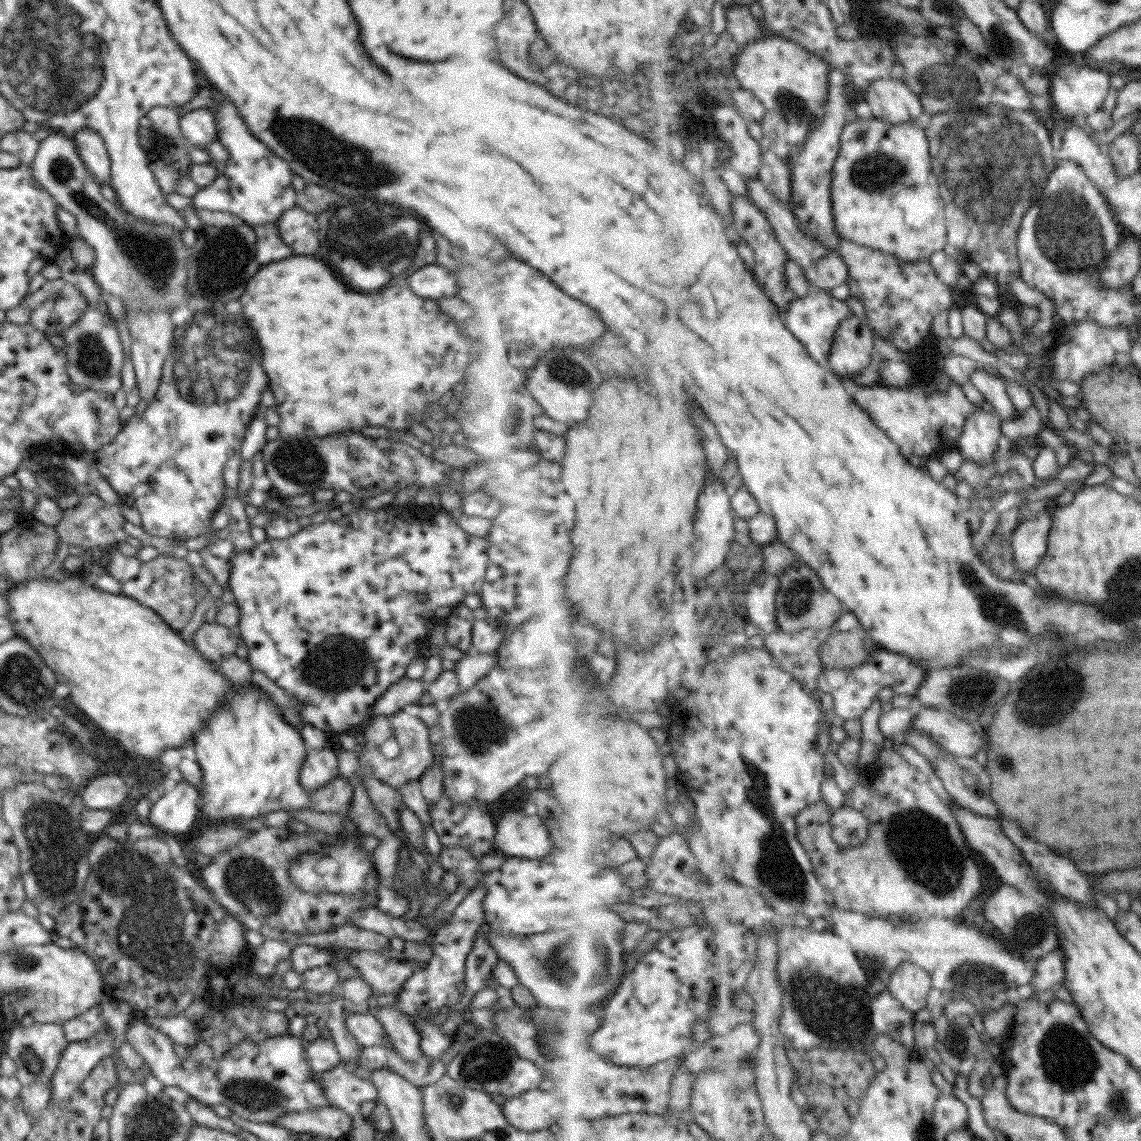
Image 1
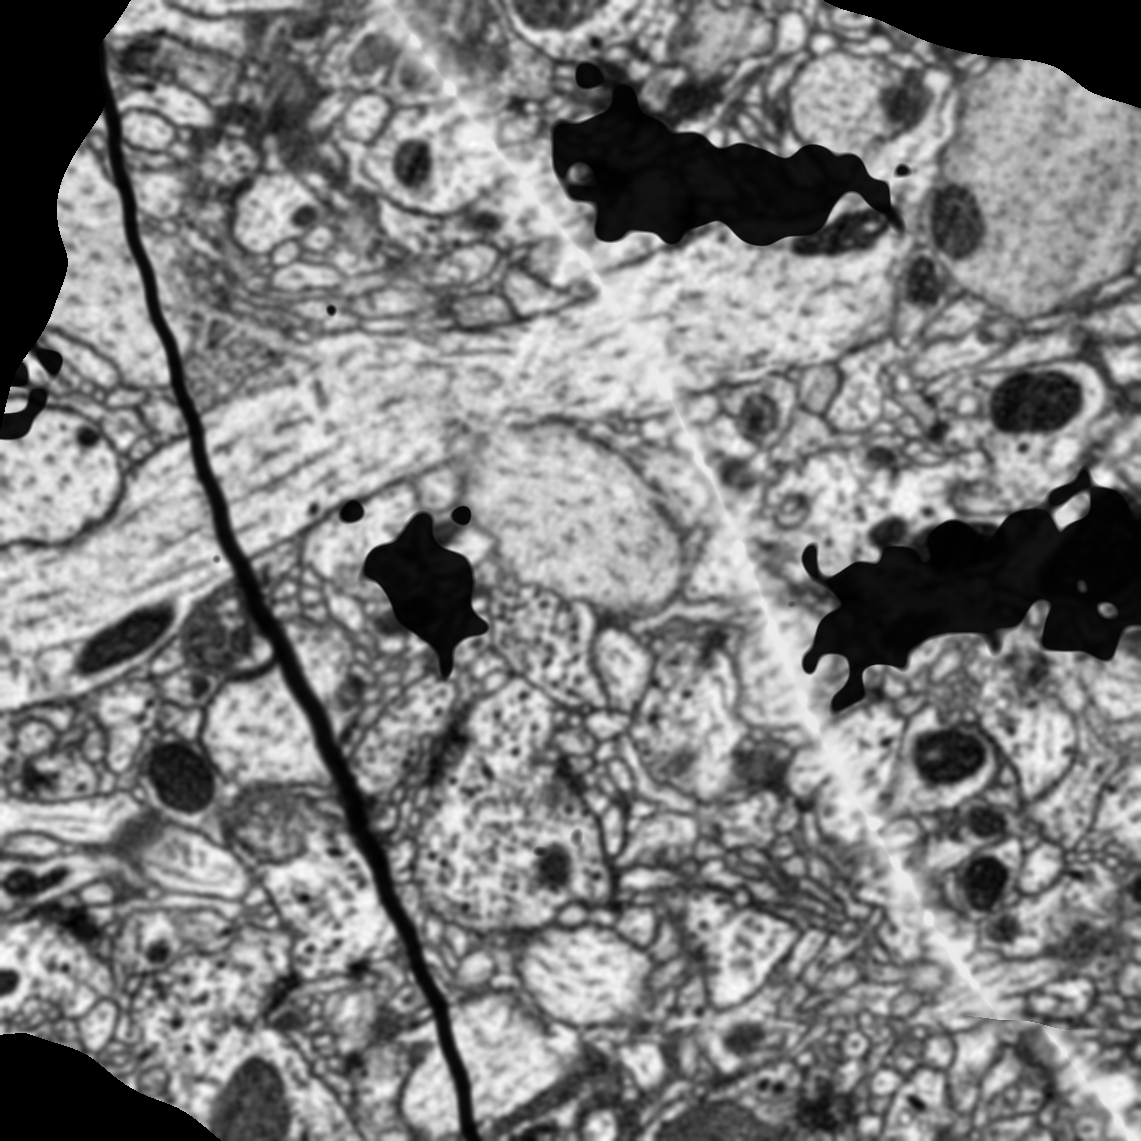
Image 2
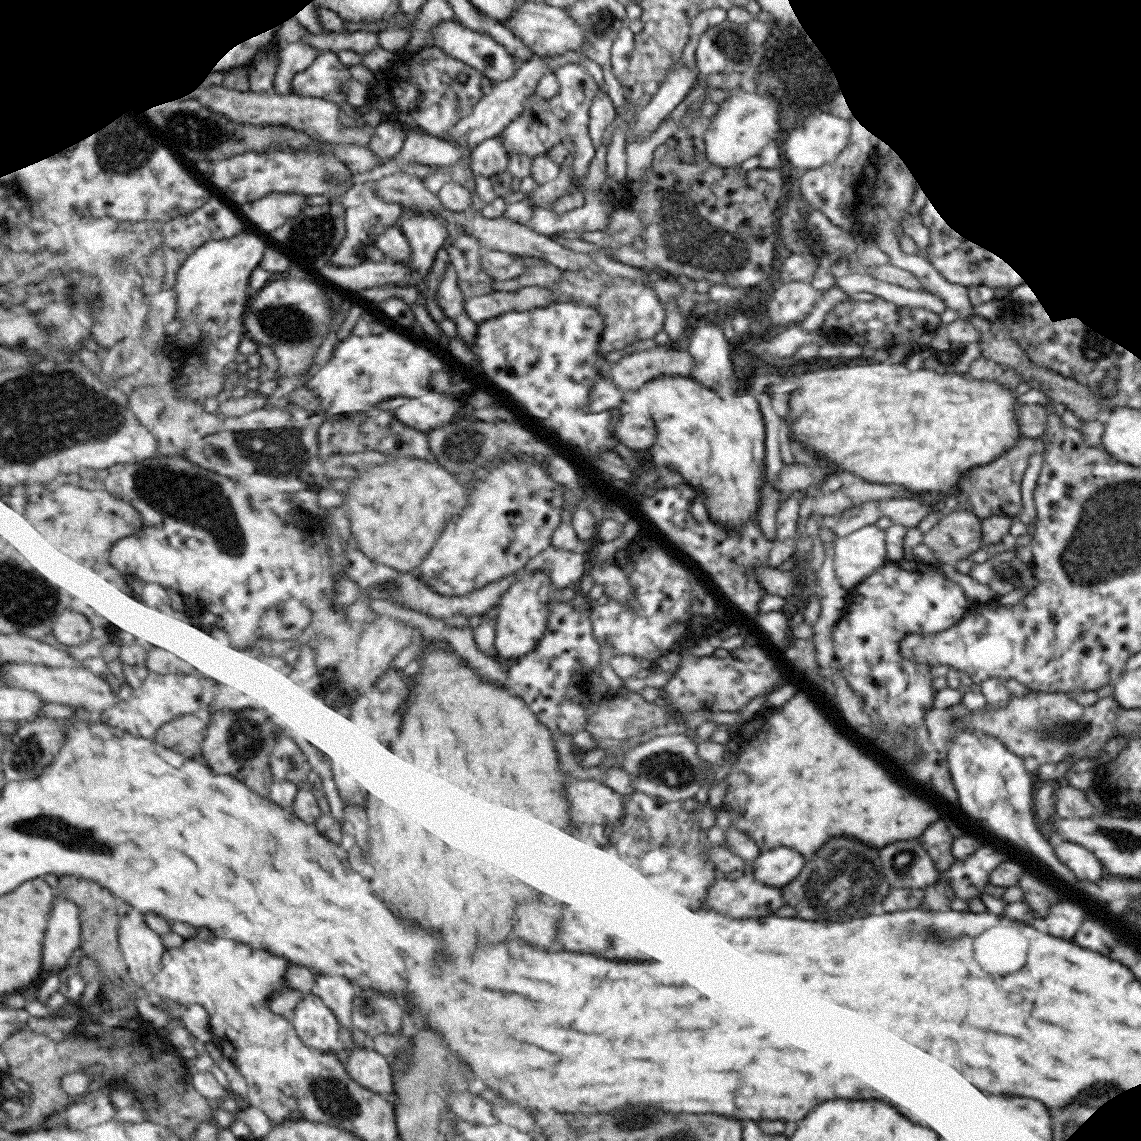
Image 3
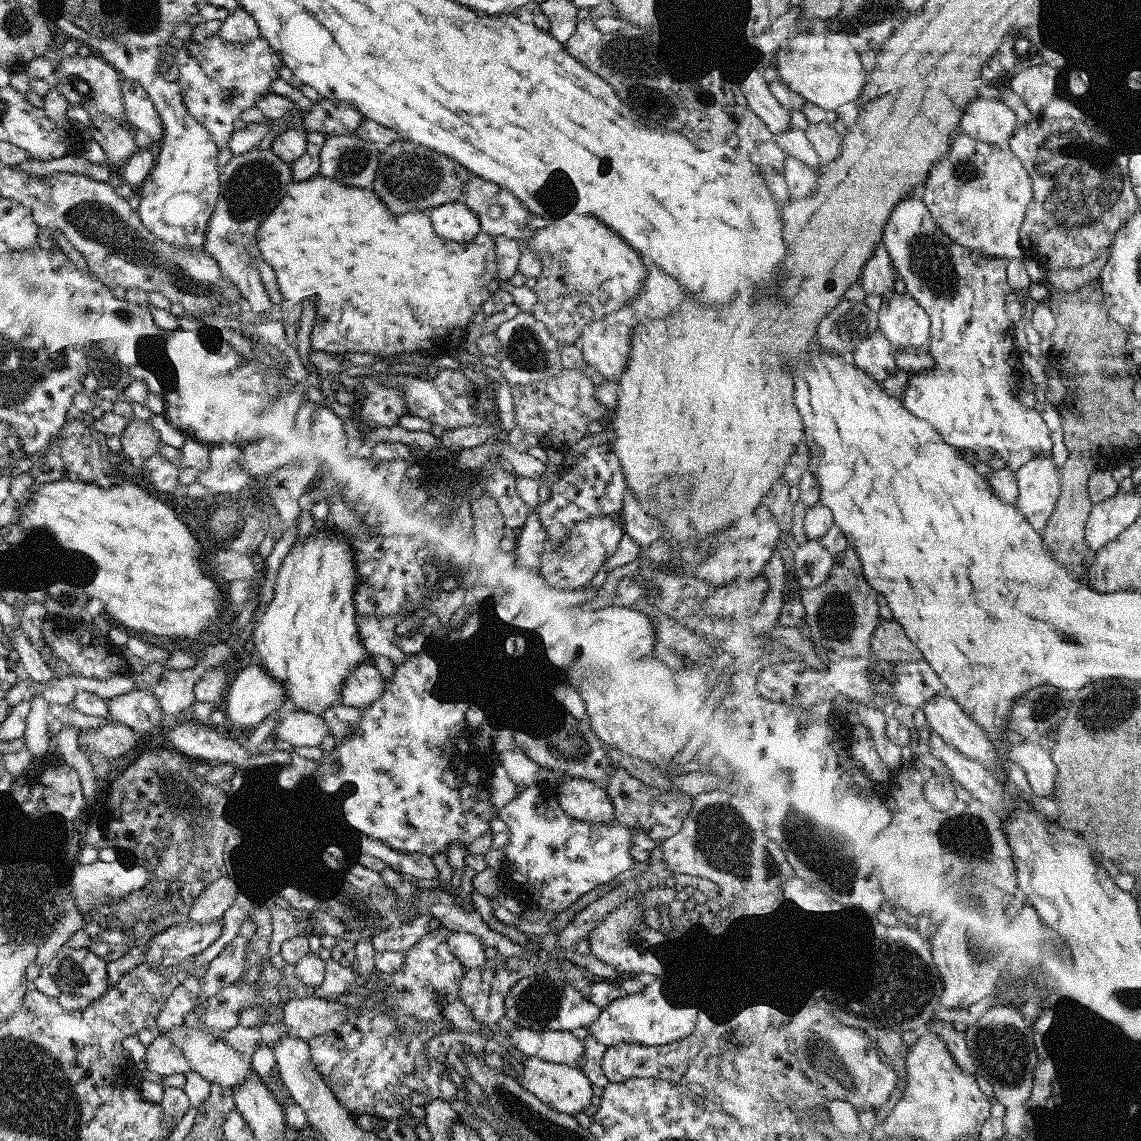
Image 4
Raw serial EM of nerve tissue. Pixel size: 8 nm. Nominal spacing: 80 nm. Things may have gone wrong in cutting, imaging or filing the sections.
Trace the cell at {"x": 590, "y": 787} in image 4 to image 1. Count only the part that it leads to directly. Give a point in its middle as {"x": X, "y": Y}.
{"x": 524, "y": 837}

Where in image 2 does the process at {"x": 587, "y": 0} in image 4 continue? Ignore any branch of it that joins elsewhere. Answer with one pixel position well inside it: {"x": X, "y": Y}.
{"x": 91, "y": 367}

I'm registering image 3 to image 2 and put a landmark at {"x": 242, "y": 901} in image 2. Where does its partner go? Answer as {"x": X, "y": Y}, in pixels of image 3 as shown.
{"x": 962, "y": 699}

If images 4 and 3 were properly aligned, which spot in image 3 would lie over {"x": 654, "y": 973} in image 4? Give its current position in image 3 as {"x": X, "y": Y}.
{"x": 241, "y": 303}

